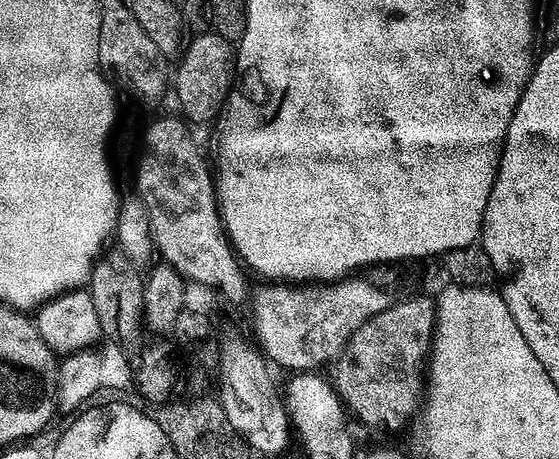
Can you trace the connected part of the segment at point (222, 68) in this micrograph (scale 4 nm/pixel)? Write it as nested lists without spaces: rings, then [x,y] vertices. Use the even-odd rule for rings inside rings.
[[[196,35],[187,40],[182,54],[174,67],[174,92],[179,103],[179,110],[189,124],[211,124],[224,107],[224,98],[228,88],[234,82],[236,74],[236,53],[233,44],[221,35]]]

